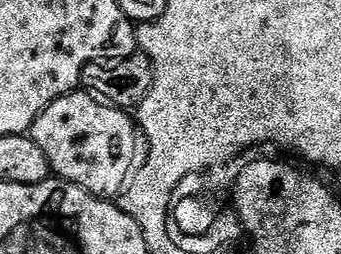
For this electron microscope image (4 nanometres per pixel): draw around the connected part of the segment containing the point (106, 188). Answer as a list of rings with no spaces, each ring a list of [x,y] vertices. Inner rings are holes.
[[[76,90],[59,96],[31,124],[29,135],[45,153],[58,179],[89,190],[100,198],[115,198],[123,191],[135,162],[137,124],[130,111],[96,98],[90,91]]]

